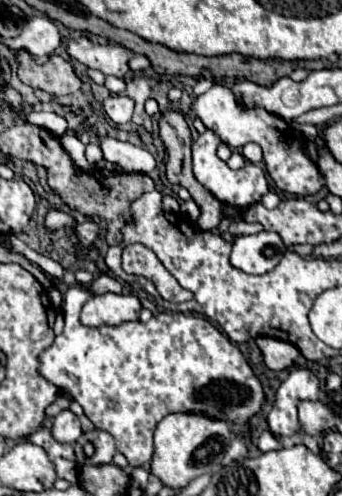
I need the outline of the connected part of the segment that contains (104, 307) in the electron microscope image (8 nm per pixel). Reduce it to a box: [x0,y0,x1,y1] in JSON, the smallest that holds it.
[80,294,142,326]

